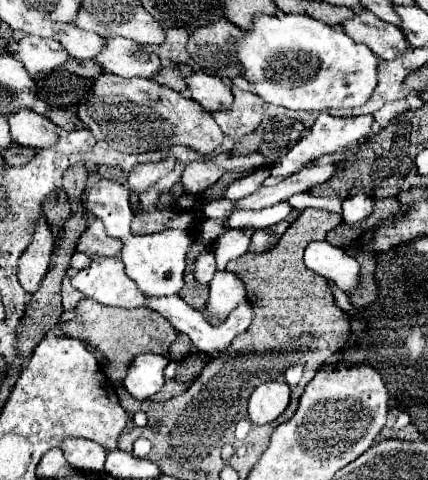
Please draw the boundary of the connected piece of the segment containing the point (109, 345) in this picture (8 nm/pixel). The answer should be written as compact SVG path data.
M82 300L76 308L76 318L64 324L66 336L78 338L96 350L102 352L106 362L106 376L112 382L120 382L126 378L128 368L136 354L142 352L154 352L154 354L168 354L170 346L176 342L178 332L176 328L158 312L150 308L110 308L104 304L98 304L96 300Z

